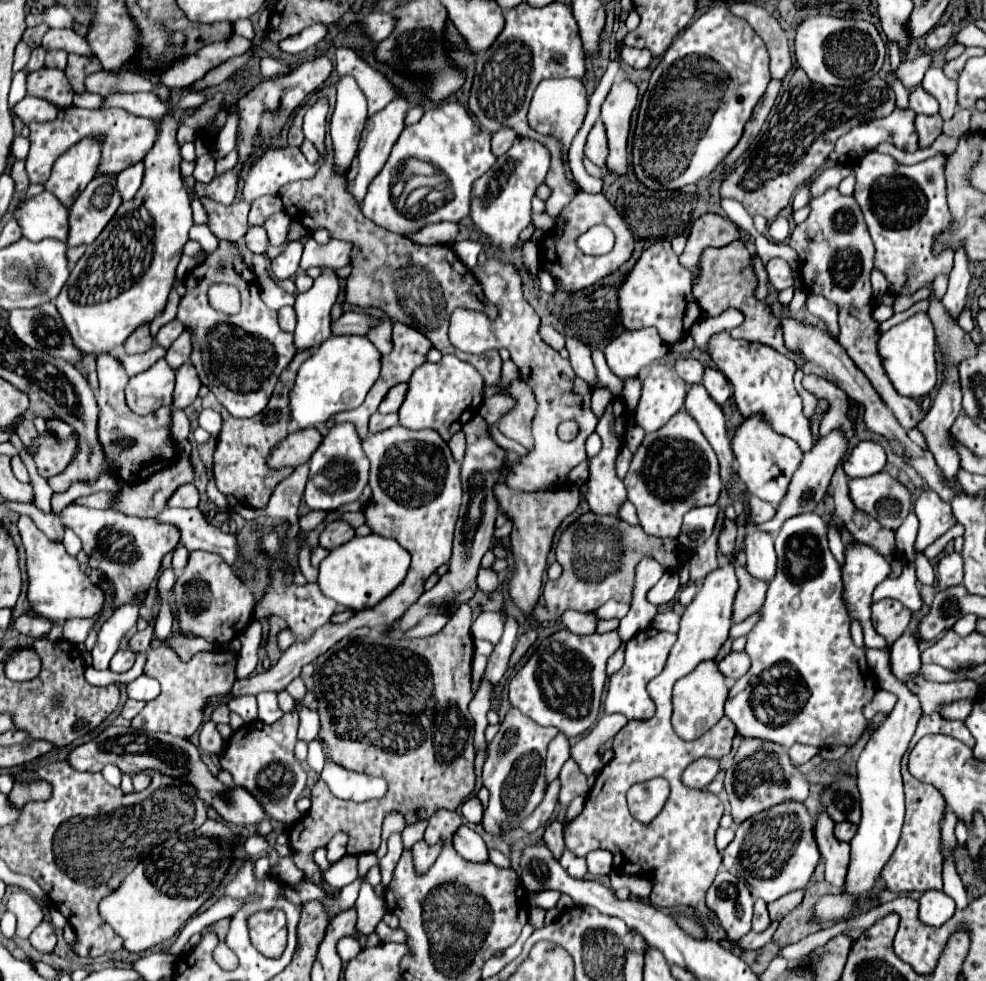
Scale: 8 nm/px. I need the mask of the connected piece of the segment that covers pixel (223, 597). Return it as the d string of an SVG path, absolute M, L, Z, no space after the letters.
M192 551L184 573L176 579L174 597L178 605L178 627L192 635L200 635L210 643L224 645L236 639L252 621L254 595L252 591L234 575L232 567L210 551Z

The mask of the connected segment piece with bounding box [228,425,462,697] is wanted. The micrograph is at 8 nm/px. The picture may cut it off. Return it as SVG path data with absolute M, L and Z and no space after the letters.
M394 425L386 431L368 435L362 441L362 447L370 459L370 487L372 487L372 501L366 507L366 523L374 529L374 533L382 537L396 539L410 555L412 563L406 575L406 581L386 597L374 605L374 609L360 609L352 611L352 617L346 623L322 625L310 641L294 643L280 661L270 667L268 671L256 673L246 679L238 679L234 689L228 697L240 695L258 695L262 691L282 691L286 685L300 675L300 669L306 663L312 663L322 653L326 653L334 643L342 637L350 635L358 627L388 627L406 609L424 593L424 581L452 555L452 537L454 525L458 521L458 511L462 505L462 485L460 485L460 465L452 459L448 443L438 435L434 429L420 429L410 431L402 425Z

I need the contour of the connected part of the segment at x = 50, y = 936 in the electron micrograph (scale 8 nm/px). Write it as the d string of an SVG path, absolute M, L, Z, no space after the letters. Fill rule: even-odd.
M42 921L34 933L30 935L30 943L32 947L36 947L42 953L52 953L56 947L56 935L54 935L54 927L48 921Z

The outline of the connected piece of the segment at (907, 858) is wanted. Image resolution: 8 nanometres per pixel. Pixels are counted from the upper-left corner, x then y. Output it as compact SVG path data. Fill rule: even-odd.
M908 755L902 761L904 775L904 793L906 793L906 819L902 827L900 841L890 857L890 861L882 869L884 887L892 893L912 893L912 891L928 891L942 889L942 847L940 847L940 823L944 819L946 801L942 793L934 785L926 785L914 779L906 767Z

